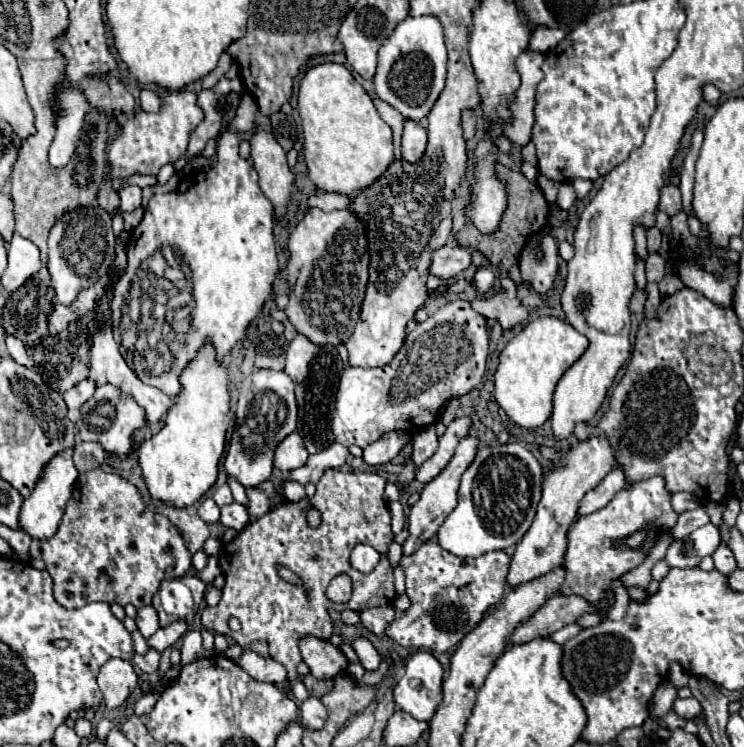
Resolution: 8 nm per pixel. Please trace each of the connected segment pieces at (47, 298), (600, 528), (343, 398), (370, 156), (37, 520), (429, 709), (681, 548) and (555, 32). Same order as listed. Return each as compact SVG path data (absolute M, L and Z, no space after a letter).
M45 266L13 292L7 312L3 314L5 334L13 334L29 348L47 336L47 312L51 312L53 288Z
M653 476L649 480L641 480L639 484L633 484L631 488L623 488L599 512L577 518L575 524L567 532L567 552L563 558L565 582L561 584L559 594L581 596L589 604L593 604L597 612L609 612L615 602L611 592L607 590L609 582L613 578L623 576L629 570L635 570L647 558L647 554L639 548L627 548L627 546L617 546L617 544L623 538L645 528L653 528L661 534L669 532L677 520L677 514L671 508L669 496L671 494L665 490L663 478Z
M453 300L417 324L389 364L377 368L345 368L333 414L335 440L343 446L357 444L365 448L389 430L415 434L419 428L433 424L439 408L451 396L463 396L481 382L487 340L485 318L467 300Z
M317 64L301 80L297 110L305 136L305 162L309 180L325 190L353 194L377 180L393 160L391 128L377 114L365 88L343 64Z
M67 450L67 452L61 452L59 456L55 456L51 460L51 464L47 464L47 468L45 468L43 476L39 478L39 484L35 486L31 496L25 498L25 502L21 506L21 514L19 514L21 530L27 532L33 540L49 540L49 538L53 538L53 534L57 532L57 528L61 524L67 500L71 498L75 480L79 476L79 472L73 466L71 456L73 456L73 450Z
M417 650L415 654L409 656L409 660L405 664L405 674L399 678L399 682L393 690L393 698L403 712L411 714L417 720L427 722L433 716L435 708L439 706L441 682L443 682L443 668L437 662L437 658L429 650Z
M713 524L693 530L689 536L675 540L665 556L671 568L695 568L705 556L711 556L721 542L721 532Z
M535 28L531 32L529 48L533 52L547 52L555 48L555 44L559 44L563 38L565 38L565 30L561 28Z

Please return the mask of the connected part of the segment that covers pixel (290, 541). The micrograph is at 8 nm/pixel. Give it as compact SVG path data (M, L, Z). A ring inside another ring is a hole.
M333 468L321 476L313 498L299 502L283 500L255 522L249 522L231 544L225 542L221 546L219 566L225 576L223 596L215 608L201 612L203 628L231 636L243 648L255 640L265 640L271 658L281 662L287 668L289 680L293 680L293 668L297 668L299 660L299 640L305 636L331 638L333 624L327 612L329 608L367 610L391 604L395 600L395 588L387 548L393 540L393 532L391 514L383 500L385 484L387 480L373 472L341 472ZM309 506L321 514L317 528L307 522ZM357 544L369 544L381 554L379 564L369 574L361 574L349 564L349 554ZM279 564L293 570L303 584L283 580L275 570ZM339 574L347 574L353 582L353 596L345 604L333 604L325 596L325 588ZM233 616L241 622L239 632L229 630L229 618Z

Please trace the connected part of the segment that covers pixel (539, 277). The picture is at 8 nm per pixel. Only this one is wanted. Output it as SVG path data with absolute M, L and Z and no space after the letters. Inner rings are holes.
M549 234L541 240L541 246L543 246L545 258L541 262L537 262L531 258L529 250L523 250L519 268L521 268L523 276L533 276L533 290L537 294L547 294L553 288L553 282L555 282L555 276L559 270L557 268L559 254L557 254L557 244Z

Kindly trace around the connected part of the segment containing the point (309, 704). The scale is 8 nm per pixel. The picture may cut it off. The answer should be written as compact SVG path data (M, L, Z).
M309 696L301 706L301 724L303 728L311 728L311 730L319 730L323 728L325 720L327 720L327 708L323 706L323 702L315 696Z

